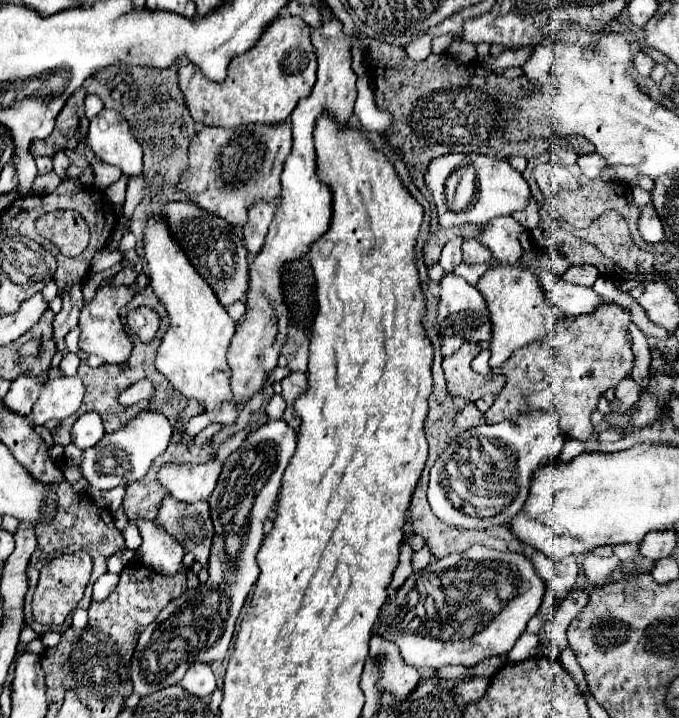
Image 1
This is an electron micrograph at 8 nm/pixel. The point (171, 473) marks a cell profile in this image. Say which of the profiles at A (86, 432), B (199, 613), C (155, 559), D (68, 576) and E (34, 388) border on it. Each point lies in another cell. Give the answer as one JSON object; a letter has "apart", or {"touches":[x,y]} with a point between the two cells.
{"A":"apart","B":{"touches":[217,482]},"C":"apart","D":"apart","E":"apart"}

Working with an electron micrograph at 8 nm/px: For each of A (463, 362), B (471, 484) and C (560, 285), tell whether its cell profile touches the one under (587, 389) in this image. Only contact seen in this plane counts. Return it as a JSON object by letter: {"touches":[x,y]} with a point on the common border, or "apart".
{"A":{"touches":[504,380]},"B":{"touches":[529,413]},"C":{"touches":[583,313]}}

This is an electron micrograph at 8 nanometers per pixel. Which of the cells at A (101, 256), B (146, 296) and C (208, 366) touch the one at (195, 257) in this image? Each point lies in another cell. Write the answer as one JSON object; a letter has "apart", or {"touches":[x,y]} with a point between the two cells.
{"A":"apart","B":"apart","C":{"touches":[190,262]}}

